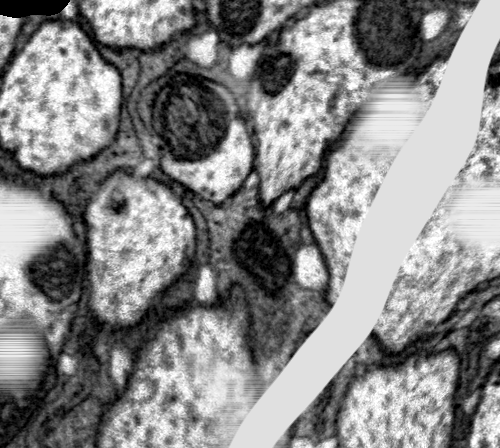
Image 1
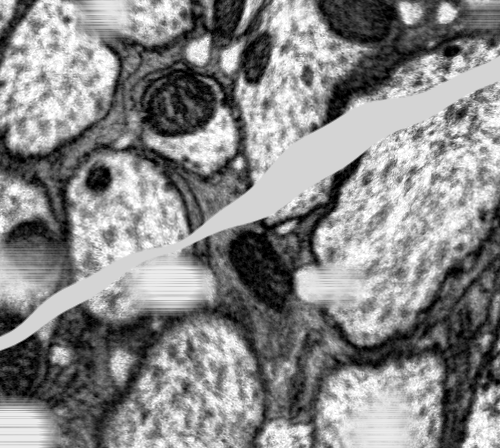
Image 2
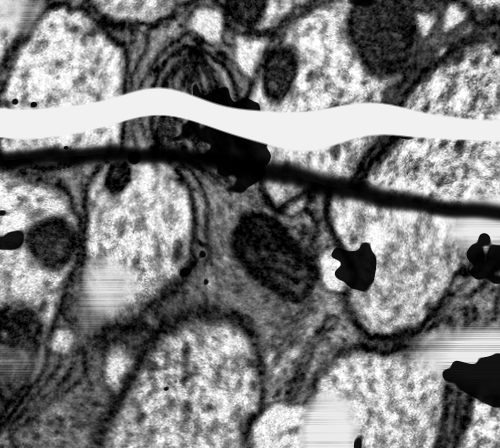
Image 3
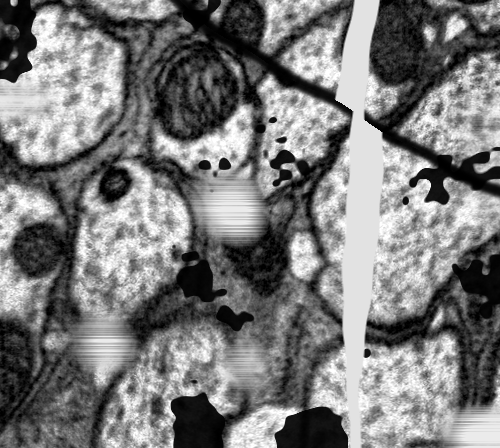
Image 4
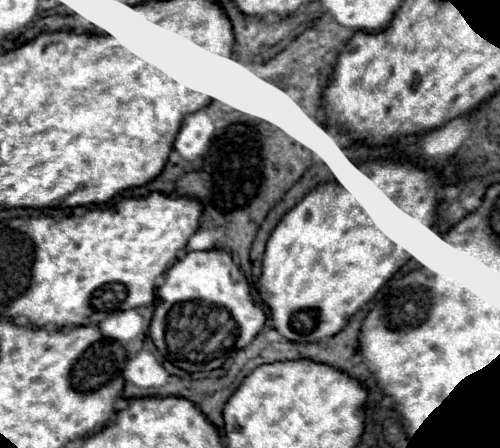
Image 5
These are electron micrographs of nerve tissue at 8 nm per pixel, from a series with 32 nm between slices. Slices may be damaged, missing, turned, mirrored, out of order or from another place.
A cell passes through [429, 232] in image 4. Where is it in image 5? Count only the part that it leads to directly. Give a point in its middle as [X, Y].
[65, 121]

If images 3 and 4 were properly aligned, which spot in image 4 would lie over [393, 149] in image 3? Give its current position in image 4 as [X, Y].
[409, 117]

